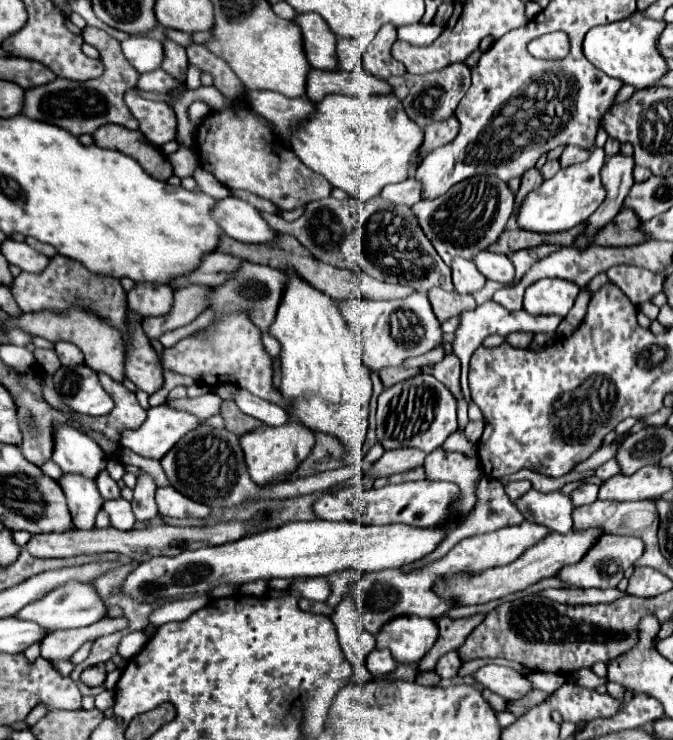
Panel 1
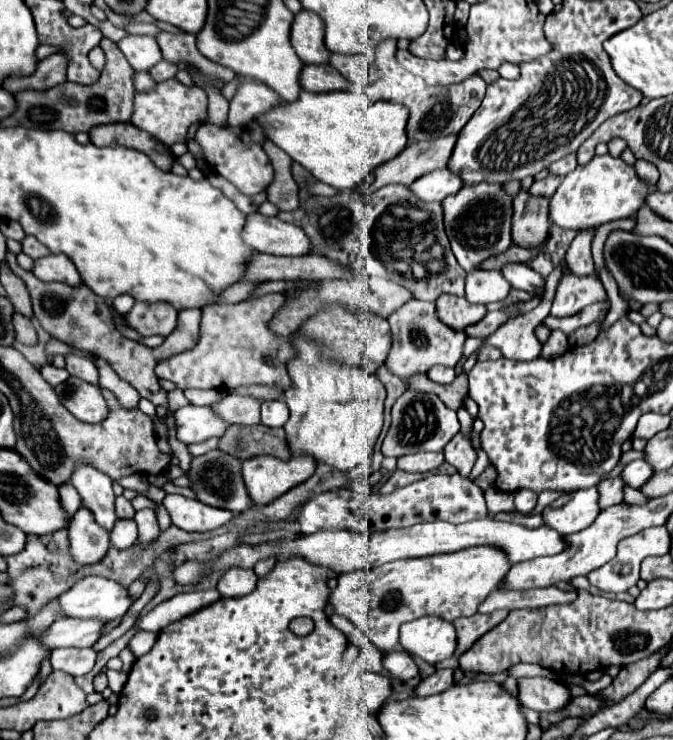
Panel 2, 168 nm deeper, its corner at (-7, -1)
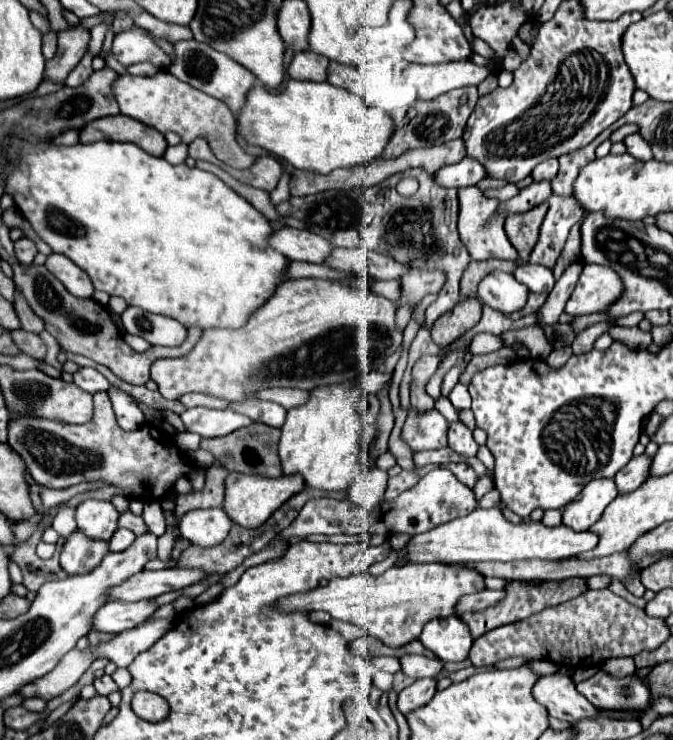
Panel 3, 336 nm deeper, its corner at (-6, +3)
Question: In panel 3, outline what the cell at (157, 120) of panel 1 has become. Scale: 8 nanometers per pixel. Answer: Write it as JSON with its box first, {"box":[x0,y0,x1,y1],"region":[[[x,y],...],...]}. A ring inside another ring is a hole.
{"box":[114,71,254,169],"region":[[[160,71],[152,77],[134,77],[134,75],[122,75],[114,83],[114,95],[120,105],[120,113],[128,115],[136,121],[142,121],[144,125],[150,125],[152,129],[160,133],[178,133],[184,143],[194,141],[196,137],[206,137],[210,141],[210,147],[214,149],[214,155],[224,161],[230,167],[244,169],[254,163],[254,155],[248,155],[234,139],[236,131],[236,117],[228,109],[226,103],[218,101],[216,97],[210,97],[202,93],[200,89],[194,89],[188,83],[178,81],[172,73]]]}

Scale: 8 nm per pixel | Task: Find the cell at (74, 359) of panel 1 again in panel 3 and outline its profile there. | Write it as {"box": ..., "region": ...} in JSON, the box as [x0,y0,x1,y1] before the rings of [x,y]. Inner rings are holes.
{"box":[74,367,110,393],"region":[[[80,367],[74,375],[74,383],[80,387],[80,389],[86,389],[88,393],[98,393],[98,391],[106,391],[110,387],[108,379],[98,373],[96,369],[92,367]]]}

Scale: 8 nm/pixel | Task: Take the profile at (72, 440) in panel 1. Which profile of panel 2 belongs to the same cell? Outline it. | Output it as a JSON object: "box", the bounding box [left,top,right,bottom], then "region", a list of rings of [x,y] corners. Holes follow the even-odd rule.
{"box":[71,465,117,531],"region":[[[79,465],[71,477],[73,487],[81,495],[81,503],[85,509],[89,509],[95,517],[95,521],[111,531],[117,517],[115,517],[115,495],[111,489],[111,479],[105,473],[99,473],[91,465]]]}

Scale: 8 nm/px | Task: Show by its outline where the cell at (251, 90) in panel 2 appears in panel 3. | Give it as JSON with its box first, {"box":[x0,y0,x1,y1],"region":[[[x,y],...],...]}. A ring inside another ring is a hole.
{"box":[168,39,256,115],"region":[[[194,39],[190,41],[178,41],[174,45],[174,51],[176,51],[176,61],[168,67],[168,71],[178,77],[180,81],[186,81],[190,83],[192,87],[196,89],[202,89],[204,93],[224,101],[234,115],[238,115],[246,103],[246,95],[248,91],[256,85],[256,77],[244,69],[242,65],[238,65],[236,61],[232,61],[230,57],[222,55],[220,51],[212,49],[210,45],[204,45],[204,43],[198,43]]]}

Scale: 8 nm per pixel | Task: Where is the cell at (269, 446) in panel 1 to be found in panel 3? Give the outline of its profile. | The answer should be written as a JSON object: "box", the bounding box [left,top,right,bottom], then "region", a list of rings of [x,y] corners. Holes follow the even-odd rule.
{"box":[224,473,306,529],"region":[[[228,473],[226,477],[226,499],[224,499],[224,511],[230,515],[230,519],[246,529],[262,525],[286,499],[296,495],[306,487],[304,477],[300,473],[282,475],[282,477],[254,477],[246,473]]]}

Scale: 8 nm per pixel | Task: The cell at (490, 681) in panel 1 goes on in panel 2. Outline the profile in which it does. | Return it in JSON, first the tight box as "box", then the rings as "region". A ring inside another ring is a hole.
{"box":[519,677,571,713],"region":[[[523,677],[519,681],[519,699],[537,713],[561,711],[569,705],[571,693],[563,681],[549,677]]]}

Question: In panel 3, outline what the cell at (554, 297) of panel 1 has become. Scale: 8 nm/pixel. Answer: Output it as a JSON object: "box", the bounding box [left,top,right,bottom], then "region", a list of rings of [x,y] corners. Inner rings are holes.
{"box":[566,265,622,315],"region":[[[584,265],[578,285],[566,303],[568,315],[588,315],[604,311],[612,305],[622,291],[620,277],[604,265]]]}

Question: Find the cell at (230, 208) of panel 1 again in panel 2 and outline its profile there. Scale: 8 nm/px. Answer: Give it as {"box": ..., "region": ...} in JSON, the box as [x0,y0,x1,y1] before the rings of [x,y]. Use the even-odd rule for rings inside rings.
{"box":[243,213,311,257],"region":[[[261,213],[247,215],[243,241],[259,253],[301,257],[311,253],[311,241],[301,227],[285,223],[279,217],[263,217]]]}

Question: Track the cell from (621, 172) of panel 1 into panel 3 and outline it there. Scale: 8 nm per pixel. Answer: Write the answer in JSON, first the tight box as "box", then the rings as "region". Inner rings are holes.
{"box":[538,261,584,327],"region":[[[574,261],[574,263],[570,263],[570,265],[564,269],[562,277],[560,277],[558,283],[554,285],[554,289],[550,291],[546,303],[544,303],[544,305],[540,307],[540,311],[538,311],[538,313],[540,313],[540,321],[538,321],[540,327],[558,321],[558,317],[560,317],[560,313],[564,311],[564,305],[566,305],[572,289],[574,289],[574,285],[578,283],[578,277],[580,277],[580,273],[582,273],[582,267],[584,267],[584,263]]]}

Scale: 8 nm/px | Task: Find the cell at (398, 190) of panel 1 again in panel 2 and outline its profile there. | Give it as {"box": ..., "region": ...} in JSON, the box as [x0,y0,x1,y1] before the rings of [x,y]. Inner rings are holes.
{"box":[411,169,463,201],"region":[[[439,169],[431,171],[419,181],[411,185],[411,191],[417,193],[417,197],[423,197],[423,201],[443,201],[447,195],[457,193],[463,187],[463,179],[455,175],[451,169]]]}

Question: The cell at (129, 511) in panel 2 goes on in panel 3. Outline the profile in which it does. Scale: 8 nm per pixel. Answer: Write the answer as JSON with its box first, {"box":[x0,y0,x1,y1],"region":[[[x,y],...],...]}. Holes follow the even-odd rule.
{"box":[118,509,146,535],"region":[[[128,509],[128,511],[124,511],[124,513],[120,513],[118,527],[126,527],[126,529],[134,531],[136,535],[140,535],[140,533],[144,533],[144,531],[146,531],[146,523],[144,523],[144,519],[142,519],[140,515],[134,515],[130,509]]]}

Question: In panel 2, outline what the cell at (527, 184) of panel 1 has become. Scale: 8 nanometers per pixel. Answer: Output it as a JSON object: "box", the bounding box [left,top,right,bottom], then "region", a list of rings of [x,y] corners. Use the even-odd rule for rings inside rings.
{"box":[513,191,549,249],"region":[[[521,191],[513,197],[513,243],[525,249],[535,249],[549,233],[549,199],[531,197]]]}

